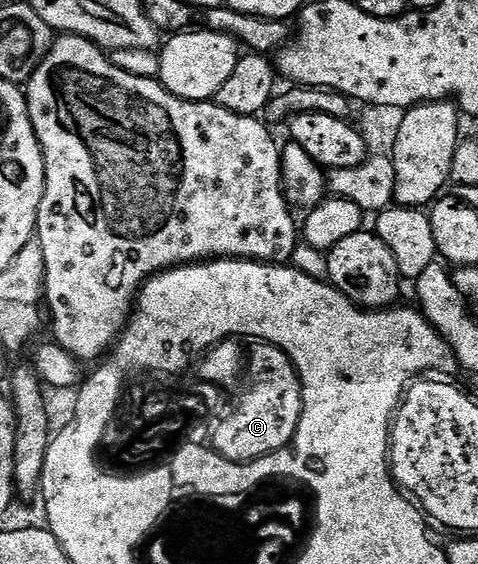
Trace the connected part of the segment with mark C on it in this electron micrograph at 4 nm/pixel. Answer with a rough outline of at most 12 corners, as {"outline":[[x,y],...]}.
{"outline":[[258,343],[216,439],[230,457],[287,448],[304,407],[288,355]]}

